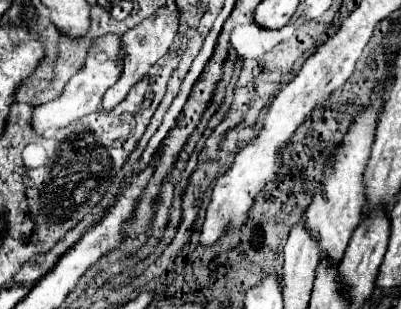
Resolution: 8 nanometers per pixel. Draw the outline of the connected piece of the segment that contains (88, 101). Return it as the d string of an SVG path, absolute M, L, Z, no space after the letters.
M104 35L102 39L96 39L94 47L92 47L90 53L88 53L88 59L86 59L82 71L80 71L78 75L74 75L74 77L66 83L62 95L60 95L58 99L54 99L54 101L48 101L48 103L44 103L44 105L34 107L34 111L32 111L32 121L30 121L34 133L40 135L40 137L44 137L48 129L68 127L70 123L76 123L78 119L82 119L82 117L86 117L86 115L98 111L98 107L100 107L100 103L102 103L104 91L106 91L108 87L112 87L112 85L116 83L118 75L120 75L120 67L118 67L118 59L120 59L120 57L122 57L120 37L116 37L116 35Z

